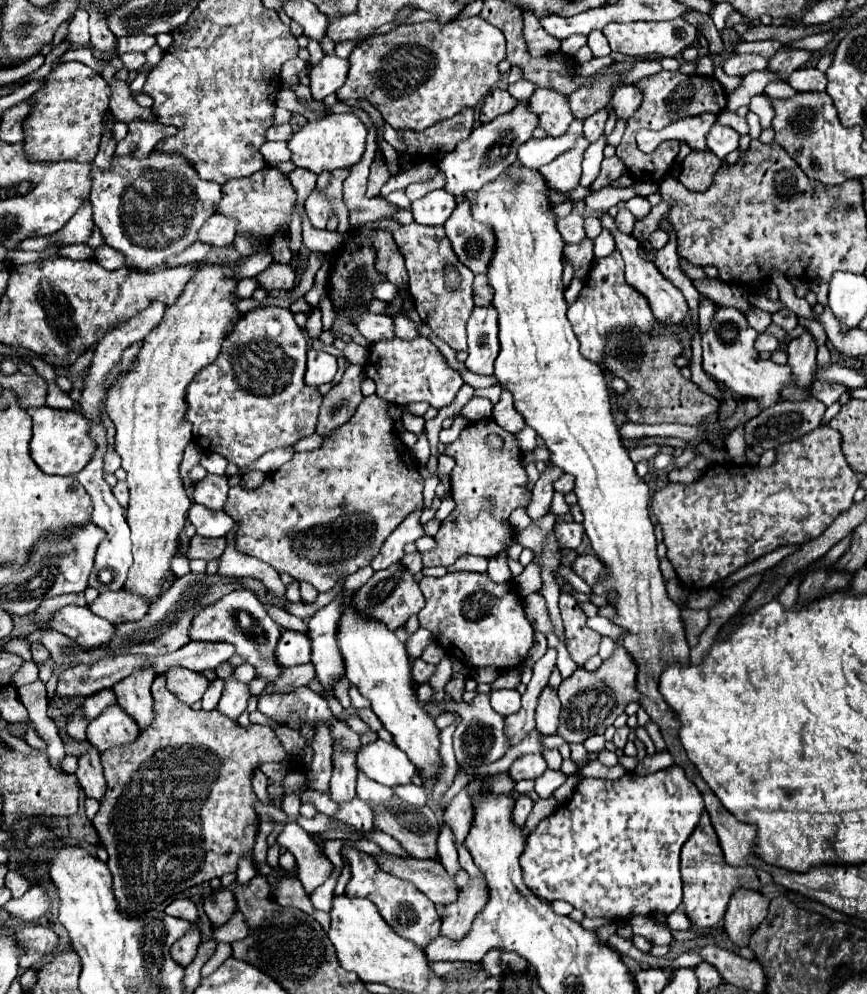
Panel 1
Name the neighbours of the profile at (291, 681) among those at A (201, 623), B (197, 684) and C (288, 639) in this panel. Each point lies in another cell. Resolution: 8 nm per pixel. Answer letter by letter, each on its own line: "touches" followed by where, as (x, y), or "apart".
A: touches (279, 677)
B: apart
C: touches (297, 665)

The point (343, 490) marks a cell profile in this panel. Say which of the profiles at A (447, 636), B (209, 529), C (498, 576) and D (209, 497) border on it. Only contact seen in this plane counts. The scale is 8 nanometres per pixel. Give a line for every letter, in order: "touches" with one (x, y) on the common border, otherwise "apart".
A: apart
B: touches (229, 516)
C: apart
D: touches (226, 497)

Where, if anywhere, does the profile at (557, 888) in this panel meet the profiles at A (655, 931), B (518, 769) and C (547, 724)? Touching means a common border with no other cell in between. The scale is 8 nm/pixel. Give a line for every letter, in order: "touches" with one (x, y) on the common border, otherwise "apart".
A: touches (639, 914)
B: apart
C: apart

